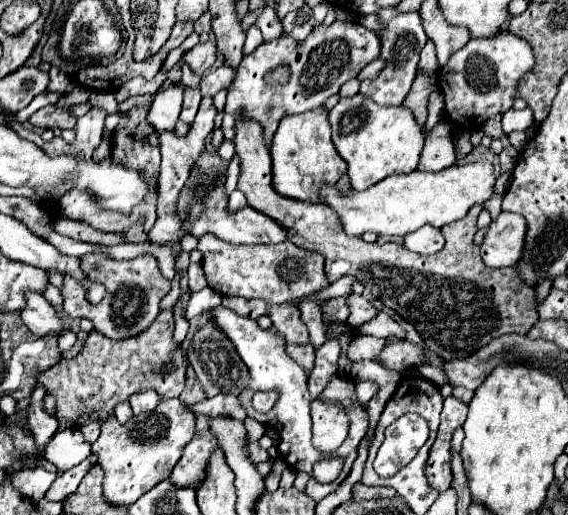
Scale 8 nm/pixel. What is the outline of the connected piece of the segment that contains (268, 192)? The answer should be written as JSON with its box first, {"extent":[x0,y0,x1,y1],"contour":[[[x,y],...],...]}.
{"extent":[234,116,538,360],"contour":[[[238,116],[234,146],[240,158],[238,190],[246,194],[248,204],[288,228],[290,242],[296,246],[320,252],[326,258],[326,276],[330,282],[346,274],[364,282],[374,298],[380,298],[388,308],[408,320],[424,338],[426,348],[442,360],[466,358],[466,354],[474,354],[474,350],[480,350],[486,342],[504,334],[526,334],[538,320],[536,290],[518,278],[518,270],[488,268],[480,258],[480,246],[474,244],[474,234],[482,206],[470,208],[470,214],[466,214],[462,222],[452,222],[442,228],[445,244],[438,254],[414,254],[396,242],[368,244],[362,238],[346,236],[330,206],[286,198],[274,190],[272,160],[260,122]]]}

